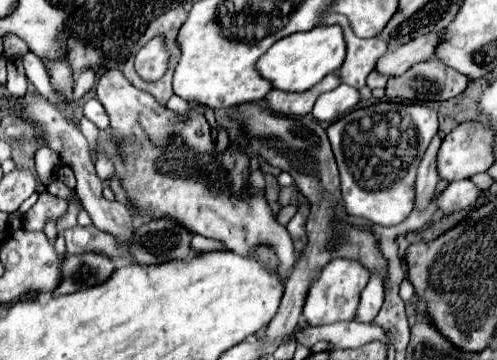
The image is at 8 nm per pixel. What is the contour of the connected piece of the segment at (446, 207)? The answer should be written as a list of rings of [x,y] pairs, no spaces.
[[[457,180],[451,182],[441,196],[437,198],[437,206],[443,214],[453,214],[461,210],[469,210],[475,206],[481,190],[471,180]]]

